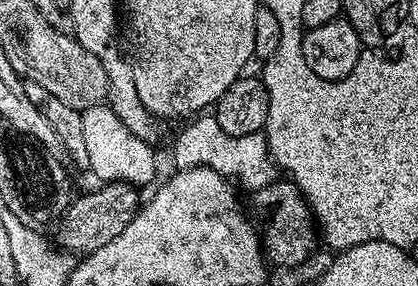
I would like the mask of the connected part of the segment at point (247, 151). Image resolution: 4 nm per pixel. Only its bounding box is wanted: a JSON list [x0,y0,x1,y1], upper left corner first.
[174,113,276,193]

